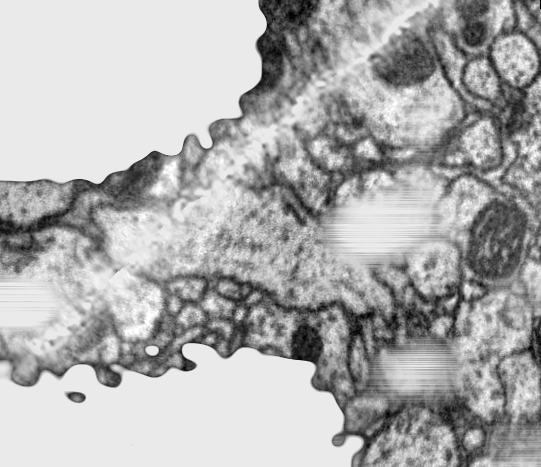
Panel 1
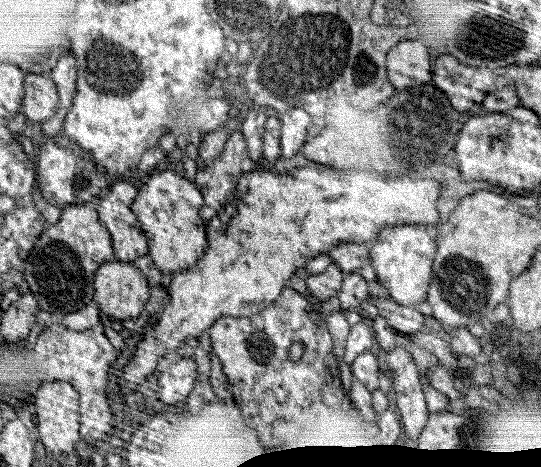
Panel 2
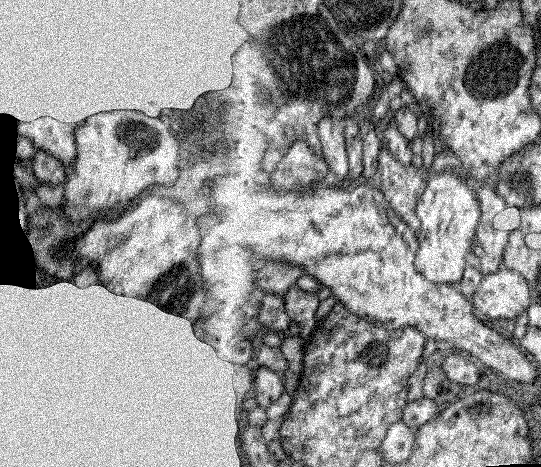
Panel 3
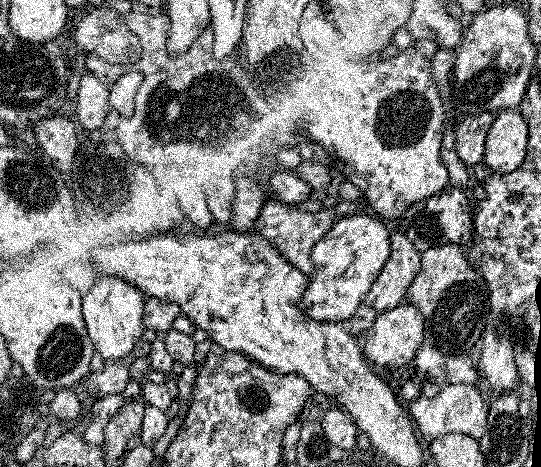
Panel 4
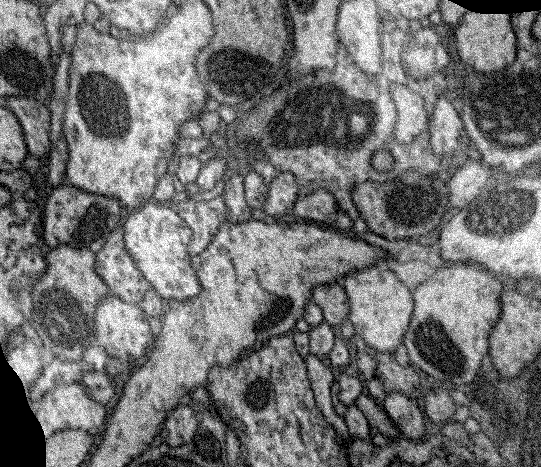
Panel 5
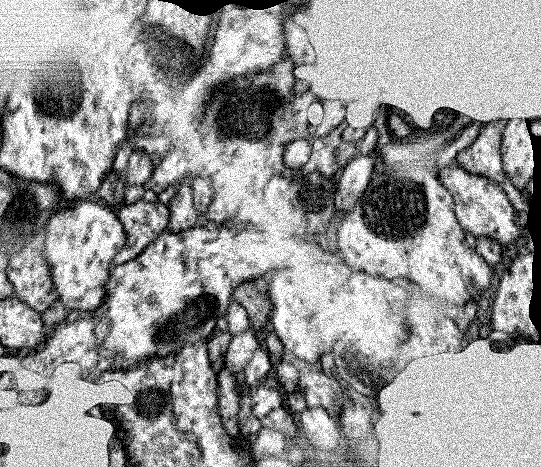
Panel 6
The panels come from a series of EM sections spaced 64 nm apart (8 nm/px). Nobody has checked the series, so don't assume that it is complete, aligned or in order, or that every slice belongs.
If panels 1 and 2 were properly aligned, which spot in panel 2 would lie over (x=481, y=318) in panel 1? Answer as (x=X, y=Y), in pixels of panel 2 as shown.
(x=83, y=345)

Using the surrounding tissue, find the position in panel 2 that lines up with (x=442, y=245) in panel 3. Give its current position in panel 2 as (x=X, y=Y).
(x=175, y=230)

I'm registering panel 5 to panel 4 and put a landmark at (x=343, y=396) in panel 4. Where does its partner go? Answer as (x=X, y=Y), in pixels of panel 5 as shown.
(x=177, y=391)

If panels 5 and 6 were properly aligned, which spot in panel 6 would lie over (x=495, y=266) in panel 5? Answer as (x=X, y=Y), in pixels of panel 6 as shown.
(x=405, y=275)

